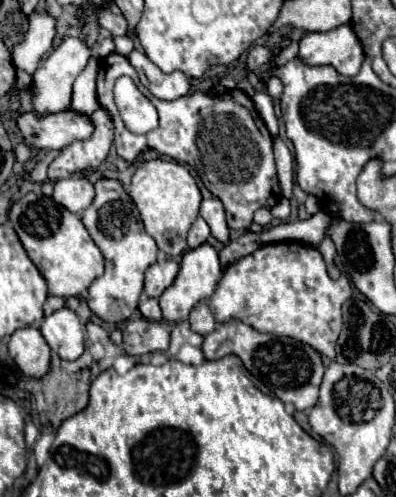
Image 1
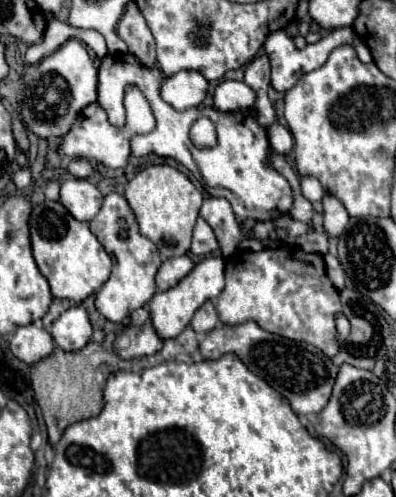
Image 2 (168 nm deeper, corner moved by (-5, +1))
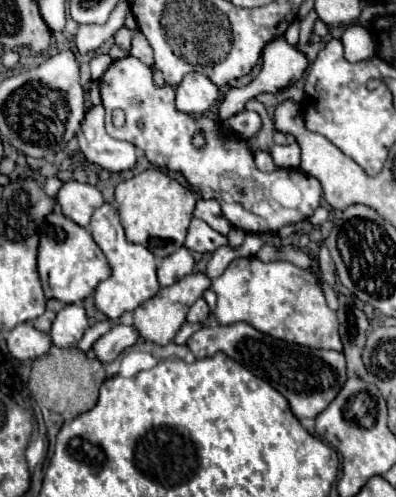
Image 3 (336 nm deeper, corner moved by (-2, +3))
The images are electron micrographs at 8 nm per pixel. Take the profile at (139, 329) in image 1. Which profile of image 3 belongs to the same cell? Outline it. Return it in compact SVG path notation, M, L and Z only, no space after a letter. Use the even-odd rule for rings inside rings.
M114 325L108 333L104 333L100 339L94 341L92 351L96 353L96 359L102 363L114 361L124 349L136 345L138 341L138 331L132 325Z

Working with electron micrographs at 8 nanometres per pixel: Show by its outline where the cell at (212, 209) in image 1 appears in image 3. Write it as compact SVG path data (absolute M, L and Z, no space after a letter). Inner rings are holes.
M198 199L196 209L194 209L194 217L206 221L214 231L218 231L222 235L228 235L228 231L230 231L230 223L222 217L222 211L220 211L220 205L216 199L208 199L208 201Z

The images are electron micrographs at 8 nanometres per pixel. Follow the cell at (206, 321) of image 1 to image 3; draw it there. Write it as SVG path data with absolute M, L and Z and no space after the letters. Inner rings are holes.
M198 299L198 301L190 307L186 321L188 321L188 323L202 323L202 321L208 317L208 313L210 313L210 309L208 309L206 301L204 301L204 299Z

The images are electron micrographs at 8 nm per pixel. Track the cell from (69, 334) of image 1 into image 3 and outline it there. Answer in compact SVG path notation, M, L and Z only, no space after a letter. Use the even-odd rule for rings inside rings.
M66 305L54 319L50 337L56 347L76 345L89 328L88 317L82 305Z

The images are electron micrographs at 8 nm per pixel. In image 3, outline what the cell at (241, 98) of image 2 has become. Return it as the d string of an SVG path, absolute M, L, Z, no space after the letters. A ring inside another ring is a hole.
M284 37L278 41L270 41L262 55L262 69L258 79L242 89L230 89L230 93L220 101L220 119L236 115L240 109L234 109L234 95L238 95L240 103L250 101L258 93L276 93L298 81L308 67L306 57L292 45L286 43Z

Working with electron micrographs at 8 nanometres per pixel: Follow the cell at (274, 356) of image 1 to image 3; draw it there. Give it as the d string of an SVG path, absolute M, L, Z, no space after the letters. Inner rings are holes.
M234 323L226 327L202 327L186 341L188 349L194 353L196 359L212 357L216 351L226 353L240 365L246 365L250 373L268 381L274 389L278 389L290 403L292 413L298 419L314 419L320 415L340 393L346 383L346 359L338 351L326 349L304 349L304 347L290 347L284 341L272 343L270 337L264 337L254 327L246 323Z

